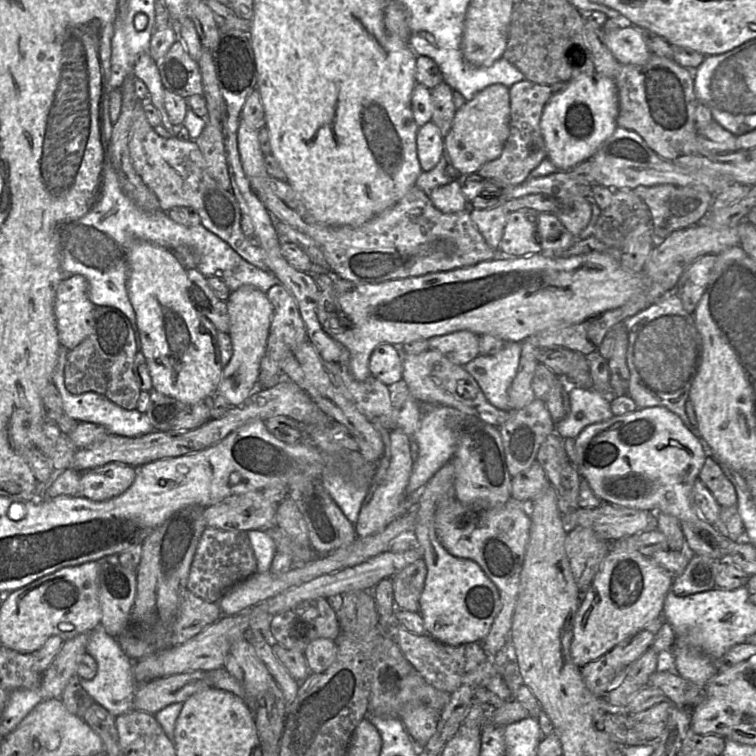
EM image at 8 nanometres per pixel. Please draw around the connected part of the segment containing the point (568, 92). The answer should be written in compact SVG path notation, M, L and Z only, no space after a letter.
M595 71L592 74L581 74L570 80L565 89L552 94L542 112L540 129L547 150L546 159L549 159L558 171L569 171L579 163L590 160L617 128L618 111L616 80Z

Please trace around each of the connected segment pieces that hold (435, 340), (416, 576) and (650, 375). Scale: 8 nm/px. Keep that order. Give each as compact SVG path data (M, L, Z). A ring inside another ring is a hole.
M462 330L434 336L428 340L428 348L440 352L452 363L463 366L479 355L479 335Z
M420 558L392 577L393 599L397 609L419 612L419 598L426 574L426 564Z
M676 291L650 304L637 314L626 318L623 324L628 333L627 366L630 372L630 384L627 394L638 409L661 406L678 415L683 423L697 436L697 427L692 425L685 409L690 389L700 364L702 344L694 315L688 313Z

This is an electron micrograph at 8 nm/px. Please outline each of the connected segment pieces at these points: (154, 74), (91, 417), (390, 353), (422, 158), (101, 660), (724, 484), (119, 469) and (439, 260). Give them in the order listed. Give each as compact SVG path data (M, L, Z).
M144 52L139 56L138 60L136 61L136 63L132 68L131 75L133 76L133 79L136 78L144 82L148 90L148 101L152 103L152 105L159 111L162 117L161 112L165 112L165 109L163 106L164 87L161 83L161 78L160 78L157 64L150 57L148 52Z
M60 345L57 362L52 373L52 382L55 384L60 394L63 411L68 417L76 422L100 424L105 427L109 433L119 436L138 437L155 431L145 413L141 413L136 409L125 410L111 402L102 394L95 392L85 392L79 395L71 394L66 389L64 376L68 352L69 350L66 347Z
M388 343L378 345L370 355L369 369L371 376L389 388L400 382L403 374L400 349Z
M431 121L418 128L417 156L422 171L432 170L444 155L443 136Z
M98 627L89 633L86 653L97 662L97 674L92 680L81 679L80 684L94 703L105 708L115 718L134 710L133 699L137 683L132 673L133 661L121 649L116 638Z
M708 456L706 458L700 470L699 478L713 494L720 506L731 507L737 504L735 488L714 457Z
M110 462L81 472L79 495L92 501L106 501L124 493L134 482L137 469Z
M267 175L251 178L250 185L274 219L292 226L320 245L334 277L351 282L377 284L394 279L423 276L428 273L473 266L500 256L498 250L489 247L472 222L470 207L461 212L444 214L434 207L430 197L416 185L392 207L358 227L329 226L317 222L299 195L286 181L280 181Z

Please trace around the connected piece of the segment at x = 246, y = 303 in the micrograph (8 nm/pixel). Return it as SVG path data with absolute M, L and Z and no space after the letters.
M243 285L231 292L226 304L232 356L222 370L216 393L221 394L231 406L238 406L257 389L257 380L261 361L266 352L273 308L266 294L251 285Z

